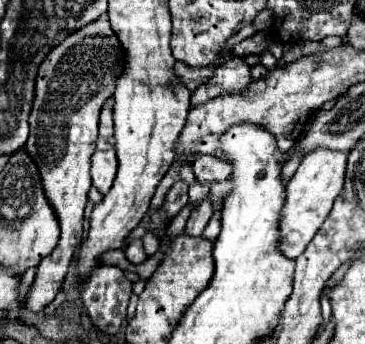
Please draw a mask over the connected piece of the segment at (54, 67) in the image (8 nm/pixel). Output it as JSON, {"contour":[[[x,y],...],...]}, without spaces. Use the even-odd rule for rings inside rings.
{"contour":[[[100,17],[66,37],[42,61],[36,77],[36,97],[30,113],[30,137],[24,149],[38,165],[42,189],[50,201],[58,225],[60,241],[54,251],[36,267],[36,279],[26,297],[34,313],[42,313],[56,297],[68,267],[82,243],[82,217],[88,201],[90,157],[96,151],[98,115],[102,103],[112,97],[116,79],[124,69],[124,51],[106,17]]]}

